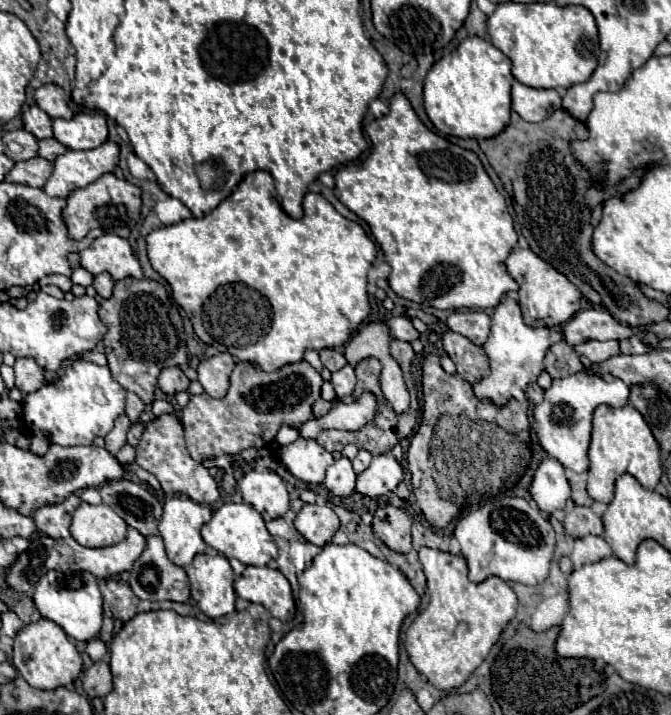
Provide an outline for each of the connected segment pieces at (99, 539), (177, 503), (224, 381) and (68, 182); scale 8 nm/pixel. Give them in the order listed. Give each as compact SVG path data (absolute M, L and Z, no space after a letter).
M82 502L74 516L70 534L86 548L102 548L118 544L126 538L126 522L108 504L86 504Z
M174 496L166 500L158 530L164 538L168 558L174 564L186 566L196 554L206 552L206 542L200 536L200 528L210 518L210 506L194 502L188 496Z
M230 354L204 358L198 364L198 382L202 384L204 392L214 398L222 398L230 384L232 368L234 368L234 358Z
M106 140L94 150L66 150L54 162L54 172L48 178L44 192L48 196L66 198L68 192L92 184L102 174L112 172L120 160L120 146Z

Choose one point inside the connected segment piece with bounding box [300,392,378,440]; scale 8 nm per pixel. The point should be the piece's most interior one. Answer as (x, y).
(354, 416)

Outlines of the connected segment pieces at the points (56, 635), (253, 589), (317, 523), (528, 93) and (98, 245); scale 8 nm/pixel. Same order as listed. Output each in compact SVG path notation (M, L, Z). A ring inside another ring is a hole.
M46 618L26 624L16 634L12 664L30 686L42 690L54 690L58 686L66 686L74 682L82 672L82 656L76 650L76 646L68 640L66 632L56 622Z
M246 566L234 582L234 590L242 600L262 604L274 618L292 620L296 614L292 588L280 570Z
M304 504L294 520L294 526L308 542L316 546L324 546L332 540L334 532L340 526L340 520L334 514L334 510L328 506Z
M520 82L512 84L512 110L516 110L526 122L544 120L552 110L562 106L558 90L538 90Z
M116 234L98 236L86 250L80 252L80 264L94 276L108 272L114 280L128 276L142 278L142 268L130 242Z

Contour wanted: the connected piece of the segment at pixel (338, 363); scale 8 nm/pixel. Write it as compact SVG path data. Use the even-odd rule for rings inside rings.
M324 348L324 350L320 350L320 360L322 360L322 364L324 364L330 372L336 372L336 370L340 370L340 368L346 366L344 354L338 352L338 350L334 350L334 348Z

